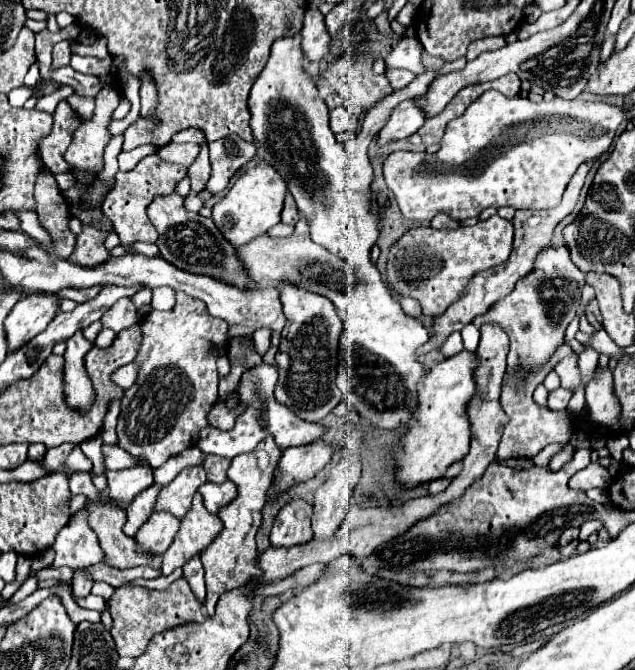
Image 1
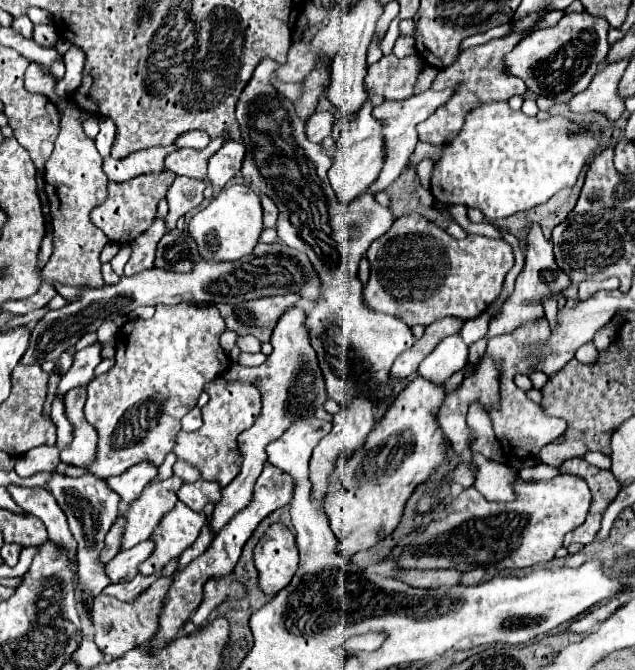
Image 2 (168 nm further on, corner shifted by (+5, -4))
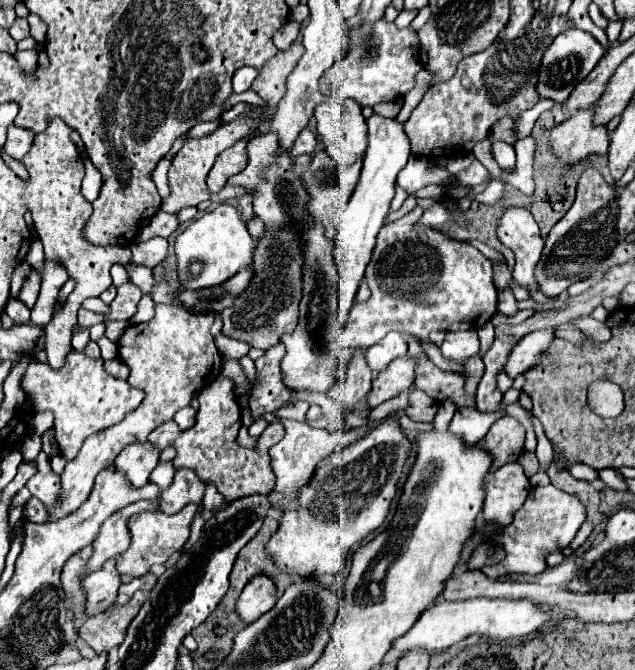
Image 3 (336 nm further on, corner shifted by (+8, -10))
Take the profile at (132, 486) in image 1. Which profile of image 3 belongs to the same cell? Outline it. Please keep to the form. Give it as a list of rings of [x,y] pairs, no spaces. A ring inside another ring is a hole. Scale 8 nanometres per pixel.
[[[148,442],[148,444],[130,444],[124,452],[120,452],[116,460],[116,470],[126,476],[126,480],[132,484],[132,488],[142,488],[152,470],[158,464],[158,450]]]

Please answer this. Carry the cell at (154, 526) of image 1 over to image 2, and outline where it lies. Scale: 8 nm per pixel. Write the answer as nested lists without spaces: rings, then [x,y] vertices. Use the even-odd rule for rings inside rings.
[[[145,540],[129,550],[123,550],[121,554],[117,554],[107,566],[105,566],[105,574],[109,578],[111,584],[117,582],[127,582],[133,580],[133,576],[137,574],[139,564],[153,552],[153,542]]]

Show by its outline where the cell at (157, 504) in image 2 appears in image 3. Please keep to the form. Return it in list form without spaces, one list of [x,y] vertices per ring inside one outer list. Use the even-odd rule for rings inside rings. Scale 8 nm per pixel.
[[[140,500],[134,502],[122,510],[118,510],[116,514],[112,514],[108,520],[104,520],[98,538],[94,540],[94,554],[90,558],[88,568],[90,570],[98,570],[104,566],[106,560],[116,558],[118,554],[124,554],[130,548],[130,528],[128,528],[128,520],[130,516],[134,516],[136,512],[156,512],[160,510],[160,500]]]

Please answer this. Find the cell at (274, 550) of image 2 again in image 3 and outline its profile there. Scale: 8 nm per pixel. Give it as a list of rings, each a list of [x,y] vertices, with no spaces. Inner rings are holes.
[[[256,574],[242,590],[236,604],[236,612],[242,616],[246,624],[250,624],[252,620],[258,620],[276,604],[278,600],[276,592],[278,590],[272,578],[268,578],[266,574]]]

